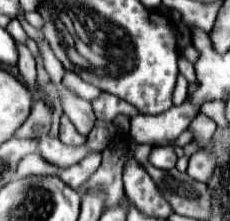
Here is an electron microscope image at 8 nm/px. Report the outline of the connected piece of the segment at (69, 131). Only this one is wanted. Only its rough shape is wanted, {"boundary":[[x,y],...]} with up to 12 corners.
{"boundary":[[64,114],[59,138],[64,144],[80,146],[85,142]]}

